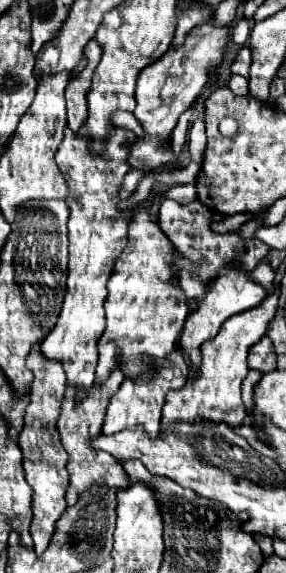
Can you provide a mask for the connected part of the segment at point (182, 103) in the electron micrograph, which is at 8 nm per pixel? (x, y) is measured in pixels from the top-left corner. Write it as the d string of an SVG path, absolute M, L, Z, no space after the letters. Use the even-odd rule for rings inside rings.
M207 21L205 25L193 29L181 47L169 49L159 61L141 69L135 91L137 107L133 115L141 123L145 135L135 137L135 143L129 151L131 169L157 171L163 167L184 168L169 149L171 131L175 129L179 115L187 111L193 105L193 101L203 93L209 81L209 67L221 65L227 43L229 43L229 27L213 27L211 21Z

